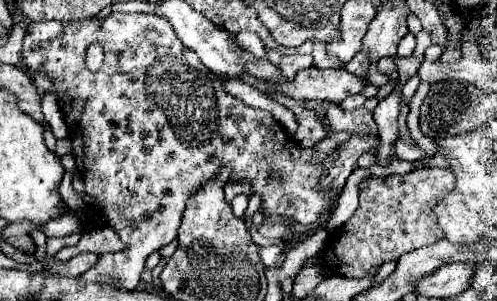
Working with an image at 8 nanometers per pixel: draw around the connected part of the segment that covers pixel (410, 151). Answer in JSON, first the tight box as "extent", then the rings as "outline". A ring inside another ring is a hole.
{"extent":[394,139,426,161],"outline":[[[396,139],[394,151],[396,151],[396,155],[398,155],[400,159],[404,159],[404,161],[420,161],[420,159],[426,157],[426,151],[424,151],[422,147],[412,145],[412,143],[406,143],[404,139]]]}

